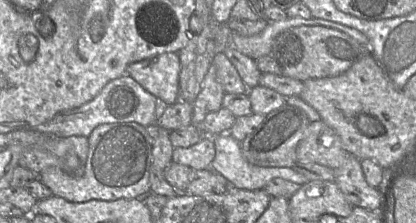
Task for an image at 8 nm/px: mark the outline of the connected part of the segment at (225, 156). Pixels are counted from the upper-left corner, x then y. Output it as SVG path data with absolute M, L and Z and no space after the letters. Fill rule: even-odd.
M230 133L213 137L215 157L211 169L231 181L238 189L261 190L274 178L302 185L308 180L292 167L260 167L250 164L242 155L240 142Z

